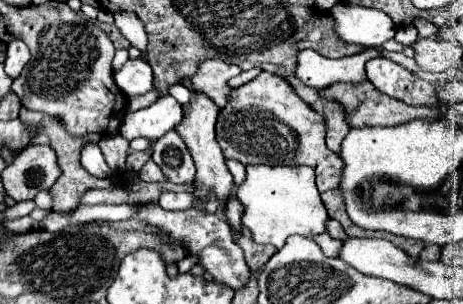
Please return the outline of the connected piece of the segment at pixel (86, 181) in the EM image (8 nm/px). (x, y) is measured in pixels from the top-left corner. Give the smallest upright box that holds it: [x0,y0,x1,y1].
[19,108,113,212]

